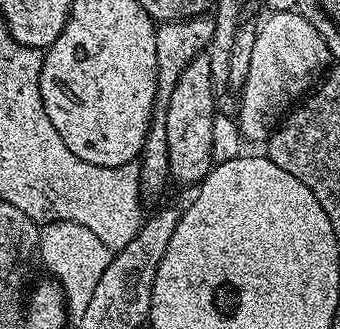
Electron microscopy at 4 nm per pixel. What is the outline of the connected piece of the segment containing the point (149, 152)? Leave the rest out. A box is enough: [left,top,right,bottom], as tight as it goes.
[138,16,214,190]

